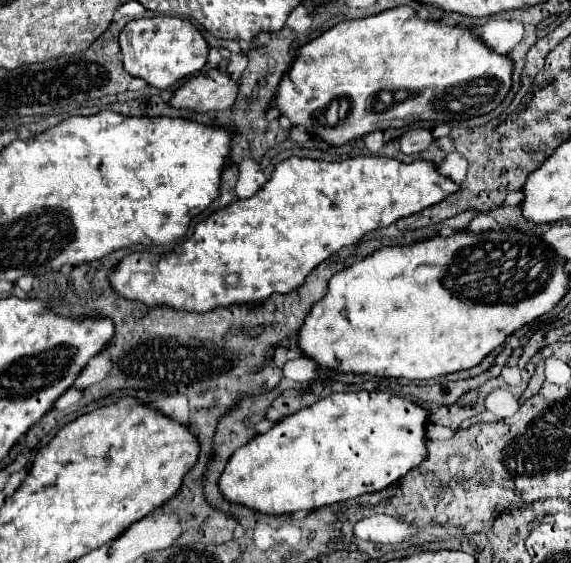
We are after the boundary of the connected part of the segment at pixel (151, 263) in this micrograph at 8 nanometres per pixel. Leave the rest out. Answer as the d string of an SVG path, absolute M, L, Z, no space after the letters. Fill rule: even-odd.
M357 156L357 158L347 158L347 160L341 160L341 162L323 162L323 160L309 160L309 158L287 158L283 162L279 162L271 174L271 178L267 180L267 184L251 198L245 198L245 200L235 200L233 204L213 212L211 216L207 216L205 220L201 220L197 226L195 226L195 232L189 240L177 244L171 252L163 254L163 256L155 256L155 254L149 254L149 252L133 252L129 256L125 256L117 266L115 270L109 274L109 282L113 286L113 290L117 294L121 294L123 298L129 298L129 300L139 300L139 302L145 302L147 306L173 306L173 308L179 308L179 310L191 310L191 312L207 312L207 310L213 310L213 308L219 308L219 306L229 306L229 304L247 304L247 302L259 302L259 300L265 300L269 298L271 294L289 294L291 290L295 290L297 286L301 286L301 282L305 280L305 276L315 268L319 266L325 258L329 258L331 254L335 254L337 250L341 250L343 246L351 246L351 244L357 244L361 240L363 234L367 232L373 232L377 228L383 228L383 226L389 226L393 224L395 220L399 218L405 218L405 216L411 216L415 212L421 212L423 208L427 206L433 206L437 202L441 202L443 198L451 196L453 192L457 192L459 186L455 182L451 182L449 178L441 176L435 168L435 164L431 162L425 162L425 160L415 160L411 164L403 164L403 162L397 162L393 158L385 158L385 156Z

